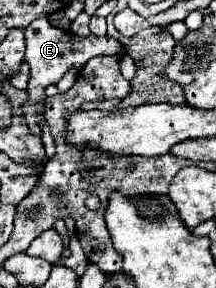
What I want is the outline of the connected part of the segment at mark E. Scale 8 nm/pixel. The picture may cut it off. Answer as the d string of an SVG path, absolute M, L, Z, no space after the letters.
M41 17L35 19L27 29L25 29L25 41L27 41L27 53L25 53L25 61L31 67L31 79L29 79L29 103L23 105L25 111L25 119L27 125L31 129L31 133L35 133L37 137L41 137L41 129L37 125L37 117L43 113L43 99L45 99L45 87L51 83L57 83L69 69L83 69L83 65L87 65L87 61L91 57L99 55L119 55L123 51L123 45L113 39L113 37L97 37L89 35L87 37L79 37L73 35L71 31L63 31L63 29L53 29L53 25Z

